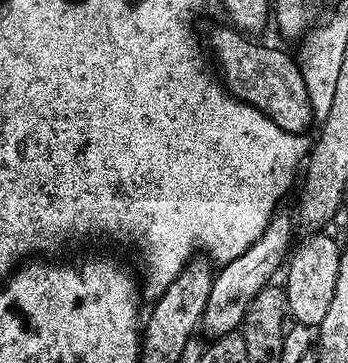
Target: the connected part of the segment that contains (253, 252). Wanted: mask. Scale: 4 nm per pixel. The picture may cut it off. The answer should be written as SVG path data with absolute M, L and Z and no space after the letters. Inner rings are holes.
M276 215L270 220L264 235L244 255L225 262L215 272L212 291L208 295L208 307L204 307L202 312L201 328L204 333L206 329L205 336L207 338L225 339L228 334L241 330L242 321L246 317L252 299L256 299L256 295L271 284L273 277L270 276L278 268L281 270L287 264L288 254L291 252L290 240L294 237L294 229L290 226L289 219L282 216Z

